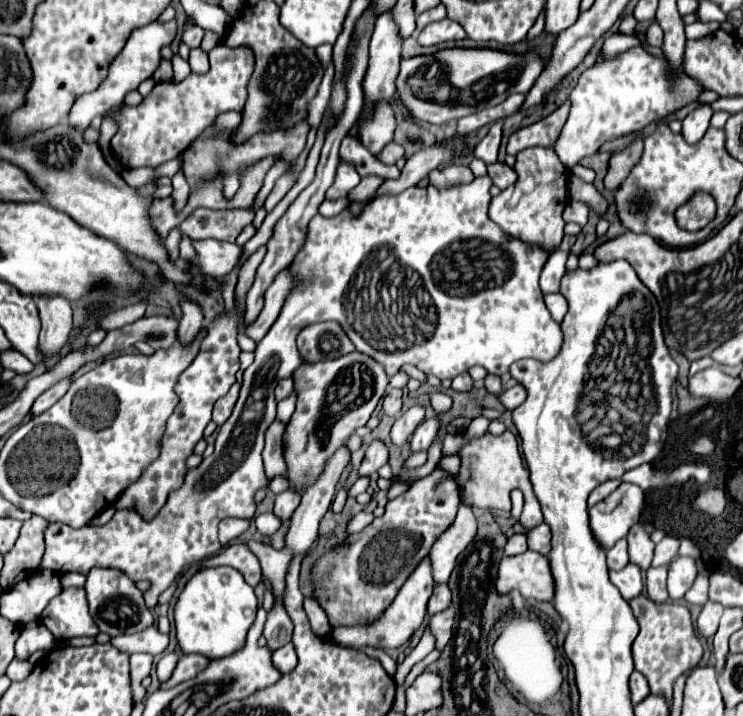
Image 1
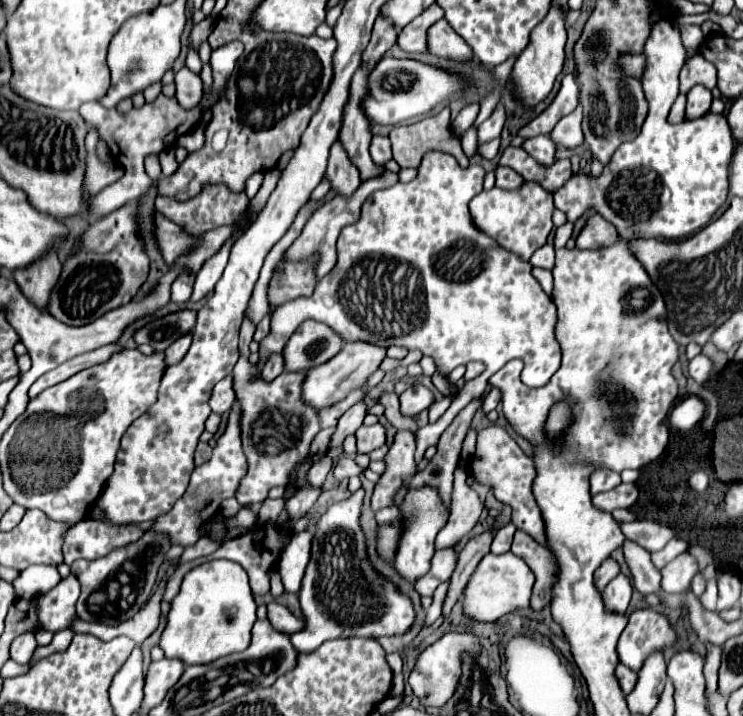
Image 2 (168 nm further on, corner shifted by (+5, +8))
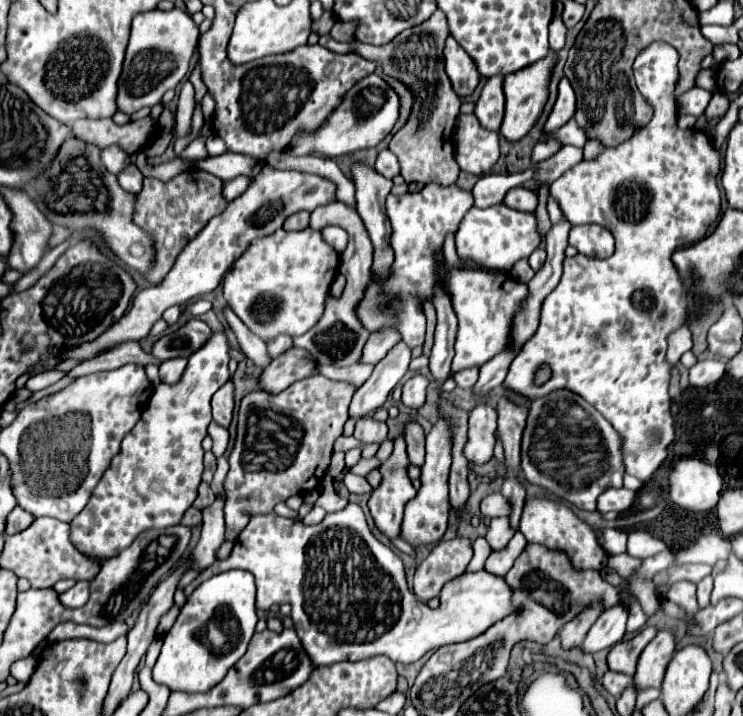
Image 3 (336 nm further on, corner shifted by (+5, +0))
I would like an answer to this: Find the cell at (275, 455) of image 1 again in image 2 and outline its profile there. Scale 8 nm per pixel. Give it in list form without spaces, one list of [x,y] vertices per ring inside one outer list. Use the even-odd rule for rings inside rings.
[[[244,319],[242,329],[240,329],[240,347],[238,347],[240,359],[232,373],[236,399],[242,407],[240,437],[242,437],[242,449],[244,449],[246,461],[248,461],[248,471],[242,477],[242,481],[236,489],[236,495],[234,495],[242,507],[262,503],[268,497],[268,491],[272,487],[280,487],[280,485],[286,487],[294,469],[306,459],[306,455],[310,451],[310,443],[316,437],[316,433],[326,427],[336,427],[336,423],[344,415],[344,411],[350,405],[354,405],[358,399],[362,399],[385,376],[385,372],[379,369],[368,377],[366,389],[350,391],[350,395],[346,399],[334,403],[334,407],[314,409],[314,407],[306,405],[302,399],[302,383],[306,379],[306,371],[298,371],[298,373],[284,371],[278,379],[274,379],[270,383],[266,383],[262,377],[256,375],[256,365],[252,365],[248,361],[248,355],[250,355],[248,345],[252,341],[254,329],[256,327],[248,319]]]

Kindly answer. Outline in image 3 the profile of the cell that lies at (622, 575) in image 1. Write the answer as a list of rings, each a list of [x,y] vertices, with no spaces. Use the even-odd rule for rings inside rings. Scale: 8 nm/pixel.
[[[612,605],[606,609],[598,621],[590,627],[582,649],[586,653],[598,653],[602,649],[608,649],[622,641],[626,631],[626,619],[628,619],[628,607],[626,605]]]

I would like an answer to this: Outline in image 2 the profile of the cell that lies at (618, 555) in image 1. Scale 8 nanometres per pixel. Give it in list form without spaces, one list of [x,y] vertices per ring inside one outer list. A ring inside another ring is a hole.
[[[608,557],[608,559],[596,569],[596,573],[594,573],[594,583],[596,583],[598,591],[604,591],[604,587],[606,587],[618,573],[620,573],[618,563],[616,563],[612,557]]]

